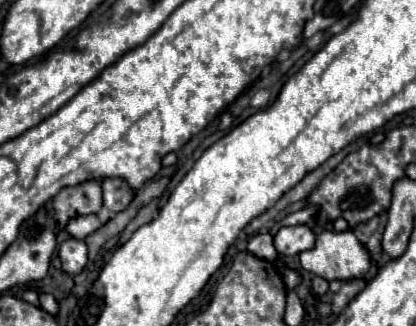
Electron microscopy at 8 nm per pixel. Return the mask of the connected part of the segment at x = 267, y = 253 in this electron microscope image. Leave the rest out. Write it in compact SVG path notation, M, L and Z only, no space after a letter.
M264 233L264 235L256 235L250 243L248 243L248 251L252 255L256 255L258 259L264 261L274 261L276 259L276 251L274 251L274 237L272 233Z

